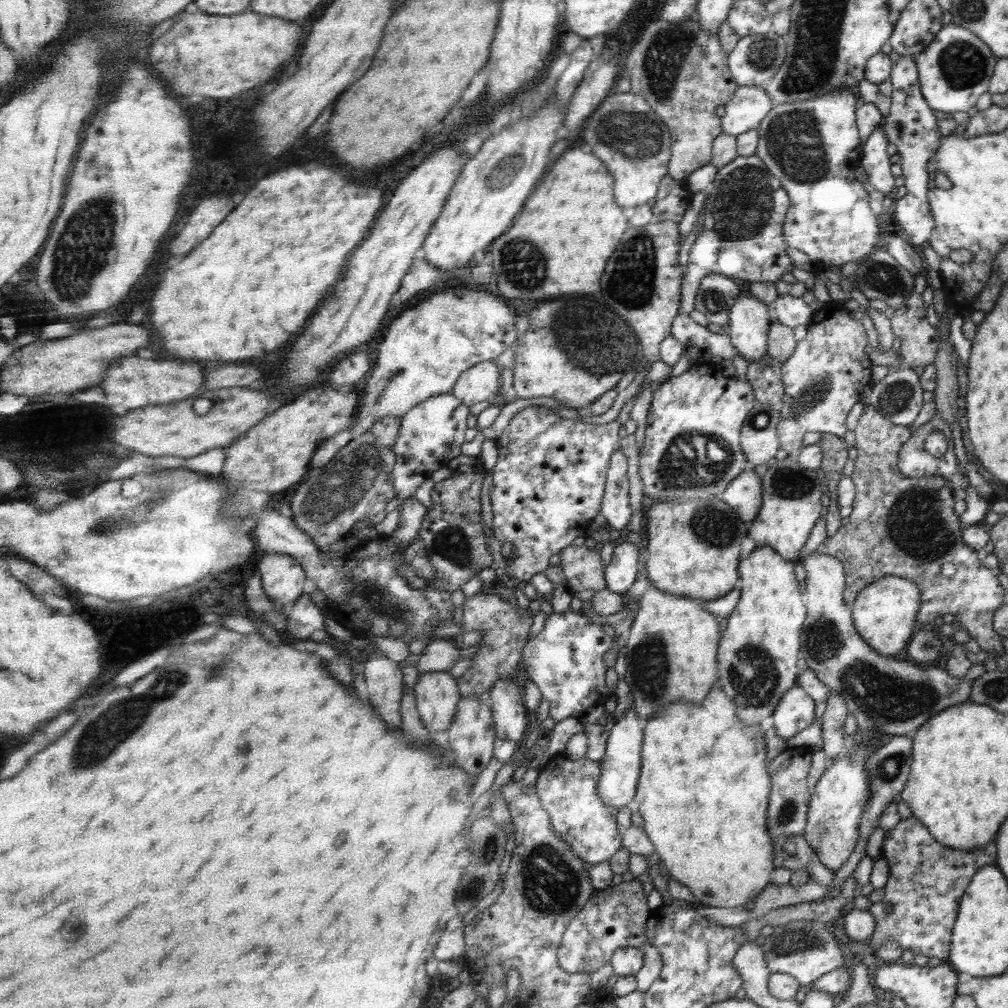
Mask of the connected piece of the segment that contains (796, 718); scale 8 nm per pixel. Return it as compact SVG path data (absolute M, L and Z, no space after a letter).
M795 685L782 694L772 718L776 734L789 740L814 722L816 703L804 689Z

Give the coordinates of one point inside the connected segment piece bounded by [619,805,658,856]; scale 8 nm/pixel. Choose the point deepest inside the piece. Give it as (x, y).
(636, 838)

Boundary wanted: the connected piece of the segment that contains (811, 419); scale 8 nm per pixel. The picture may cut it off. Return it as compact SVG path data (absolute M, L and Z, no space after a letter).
M831 301L812 314L805 338L798 341L790 358L782 364L782 383L784 396L777 407L779 421L777 435L780 447L787 453L796 455L800 452L805 432L830 433L838 437L846 434L846 417L852 407L863 401L862 392L866 385L872 384L872 362L870 354L866 354L869 337L860 320L850 316L851 312L841 302Z

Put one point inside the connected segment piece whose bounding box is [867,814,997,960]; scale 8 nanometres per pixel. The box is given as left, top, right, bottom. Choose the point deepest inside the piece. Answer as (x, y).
(920, 903)

